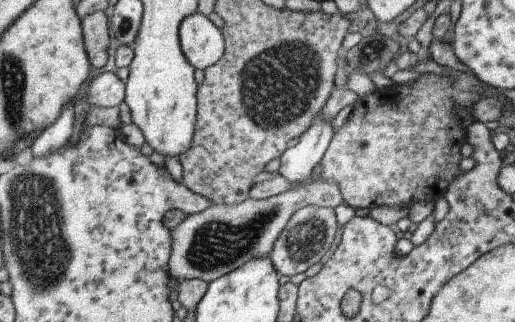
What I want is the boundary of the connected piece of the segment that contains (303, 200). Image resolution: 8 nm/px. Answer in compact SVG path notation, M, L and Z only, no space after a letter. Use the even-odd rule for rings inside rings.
M315 179L315 181L309 181L307 185L299 185L295 189L279 193L274 197L267 197L267 199L246 198L240 203L213 205L201 212L187 214L177 227L168 231L169 239L171 239L169 241L171 251L169 251L169 257L167 257L168 278L173 279L175 283L181 283L181 281L187 281L187 279L199 279L205 284L209 284L211 281L241 267L241 265L245 265L253 257L268 257L285 223L297 209L307 205L335 208L341 204L339 187L333 181L329 183L325 179Z

